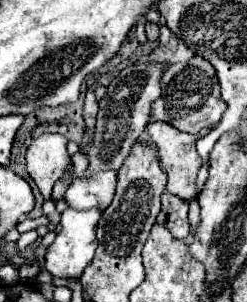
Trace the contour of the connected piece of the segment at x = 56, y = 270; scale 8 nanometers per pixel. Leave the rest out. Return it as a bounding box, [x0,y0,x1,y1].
[46,208,102,278]

